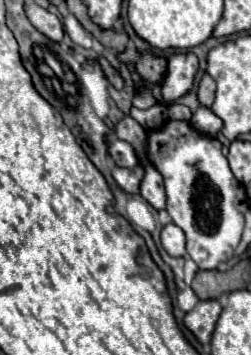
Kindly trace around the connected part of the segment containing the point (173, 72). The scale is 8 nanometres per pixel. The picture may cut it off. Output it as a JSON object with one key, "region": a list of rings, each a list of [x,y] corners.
{"region":[[[176,53],[168,59],[168,71],[162,81],[162,103],[170,105],[188,93],[198,71],[198,57],[194,53]]]}

